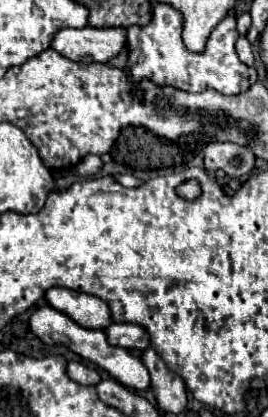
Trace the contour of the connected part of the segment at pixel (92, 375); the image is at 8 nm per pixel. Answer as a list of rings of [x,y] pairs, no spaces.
[[[71,361],[69,367],[67,367],[67,373],[69,373],[69,377],[71,377],[73,381],[77,381],[77,383],[81,383],[81,385],[97,385],[97,383],[101,381],[97,369],[87,367],[87,365],[79,363],[79,361]]]

